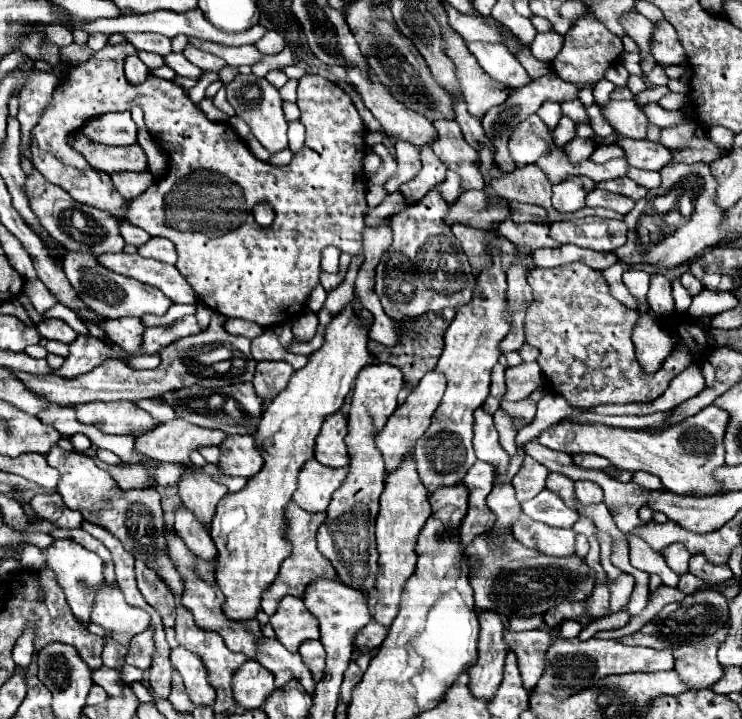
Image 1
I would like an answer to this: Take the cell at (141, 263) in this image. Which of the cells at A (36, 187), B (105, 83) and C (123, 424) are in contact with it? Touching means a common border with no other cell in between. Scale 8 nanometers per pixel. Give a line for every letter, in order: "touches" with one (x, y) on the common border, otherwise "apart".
A: touches (109, 252)
B: touches (187, 282)
C: apart

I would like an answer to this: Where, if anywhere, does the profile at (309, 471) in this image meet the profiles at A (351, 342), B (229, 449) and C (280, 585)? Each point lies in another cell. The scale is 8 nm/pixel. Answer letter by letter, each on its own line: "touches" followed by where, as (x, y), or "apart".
A: touches (297, 476)
B: apart
C: touches (304, 509)

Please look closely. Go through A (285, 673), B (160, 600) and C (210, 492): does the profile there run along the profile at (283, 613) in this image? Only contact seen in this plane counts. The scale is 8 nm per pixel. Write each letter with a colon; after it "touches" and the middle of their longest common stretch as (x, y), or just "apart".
A: touches (285, 646)
B: apart
C: apart

